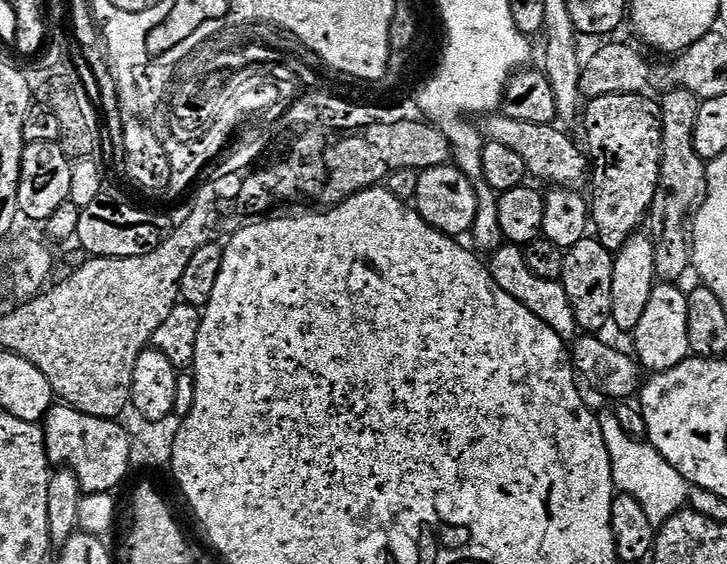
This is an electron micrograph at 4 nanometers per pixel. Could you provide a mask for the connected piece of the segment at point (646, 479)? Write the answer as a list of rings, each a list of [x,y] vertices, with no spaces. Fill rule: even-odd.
[[[600,412],[598,419],[602,438],[606,438],[606,450],[610,454],[612,463],[612,480],[615,482],[617,489],[623,495],[638,498],[642,510],[650,518],[654,525],[661,526],[678,511],[681,511],[689,503],[690,485],[684,479],[658,449],[653,448],[651,444],[643,439],[629,436],[628,431],[624,428],[624,421],[619,415],[612,412]]]

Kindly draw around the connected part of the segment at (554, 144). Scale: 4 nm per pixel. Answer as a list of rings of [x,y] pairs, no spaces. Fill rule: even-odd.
[[[503,112],[489,115],[484,123],[486,123],[484,132],[487,139],[518,150],[533,179],[536,177],[550,182],[549,185],[573,190],[583,189],[582,186],[585,187],[589,183],[591,159],[581,145],[579,147],[566,133],[562,132],[564,130],[561,127],[554,124],[522,122],[521,119],[510,118]]]

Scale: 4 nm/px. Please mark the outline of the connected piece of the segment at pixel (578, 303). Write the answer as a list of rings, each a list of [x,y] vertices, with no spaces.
[[[586,238],[567,249],[559,281],[563,284],[570,305],[574,308],[574,318],[581,333],[600,334],[604,327],[612,324],[614,306],[614,254],[602,246],[599,238]]]

